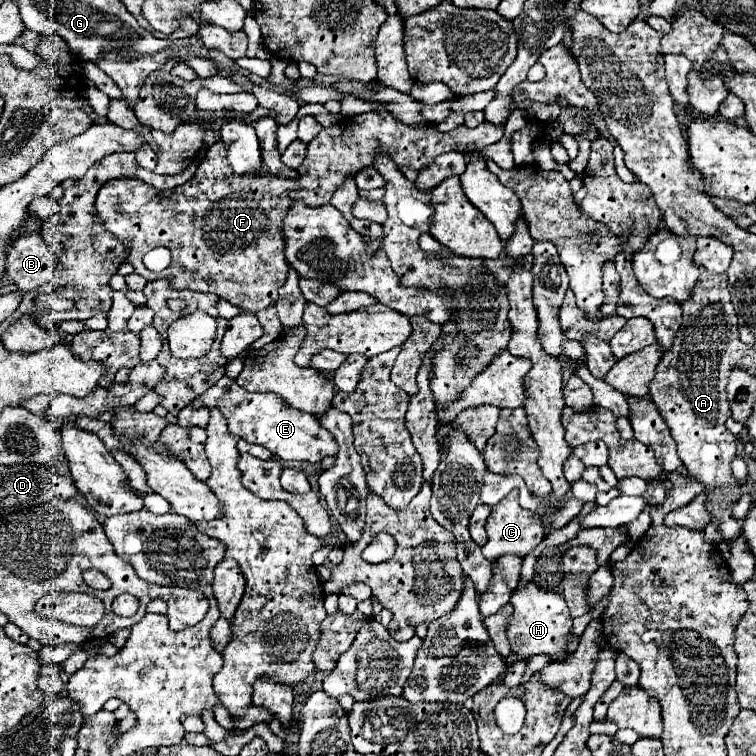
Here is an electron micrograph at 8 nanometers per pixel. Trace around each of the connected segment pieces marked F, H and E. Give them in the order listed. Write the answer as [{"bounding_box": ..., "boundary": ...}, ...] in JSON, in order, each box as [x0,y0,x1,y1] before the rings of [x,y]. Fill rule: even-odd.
[{"bounding_box":[96,111,504,305],"boundary":[[[368,111],[356,117],[340,119],[332,127],[322,129],[320,135],[316,135],[316,139],[308,143],[308,155],[296,179],[274,177],[266,167],[260,167],[256,175],[236,175],[232,167],[228,165],[226,147],[220,141],[208,147],[208,153],[202,165],[198,167],[196,175],[186,185],[180,185],[170,191],[158,191],[138,179],[112,179],[98,191],[96,211],[106,231],[114,233],[120,239],[130,241],[128,263],[132,263],[136,273],[146,277],[148,281],[170,279],[172,289],[214,293],[220,299],[226,299],[234,305],[236,303],[272,303],[274,305],[278,299],[278,289],[284,285],[288,277],[288,263],[284,257],[282,219],[294,201],[302,199],[308,207],[322,207],[330,203],[332,191],[336,191],[336,187],[344,183],[344,175],[356,177],[362,169],[374,167],[378,153],[388,155],[394,161],[394,165],[404,173],[406,179],[416,181],[420,169],[432,163],[438,155],[446,151],[484,149],[486,145],[500,141],[502,133],[504,133],[504,125],[496,127],[488,121],[480,123],[476,129],[468,129],[466,125],[462,125],[454,129],[452,133],[440,133],[436,125],[408,127],[402,121],[394,119],[394,115],[390,115],[388,111]],[[154,247],[166,247],[172,253],[172,263],[162,273],[152,273],[142,263],[142,257]]]},{"bounding_box":[506,581,574,659],"boundary":[[[520,581],[518,587],[512,591],[510,603],[514,607],[514,613],[506,627],[506,635],[508,635],[512,653],[520,657],[530,657],[530,653],[546,653],[554,659],[564,659],[566,657],[564,649],[574,639],[574,635],[570,635],[572,619],[564,597],[552,591],[544,591],[536,587],[532,581],[526,581],[526,583]]]},{"bounding_box":[194,375,338,463],"boundary":[[[226,375],[214,387],[210,387],[204,395],[194,399],[194,407],[208,407],[208,409],[218,407],[222,415],[226,415],[230,431],[234,435],[246,439],[248,443],[266,447],[278,459],[284,459],[284,461],[316,463],[328,455],[338,453],[336,439],[318,423],[316,415],[288,407],[274,393],[250,393]]]}]

